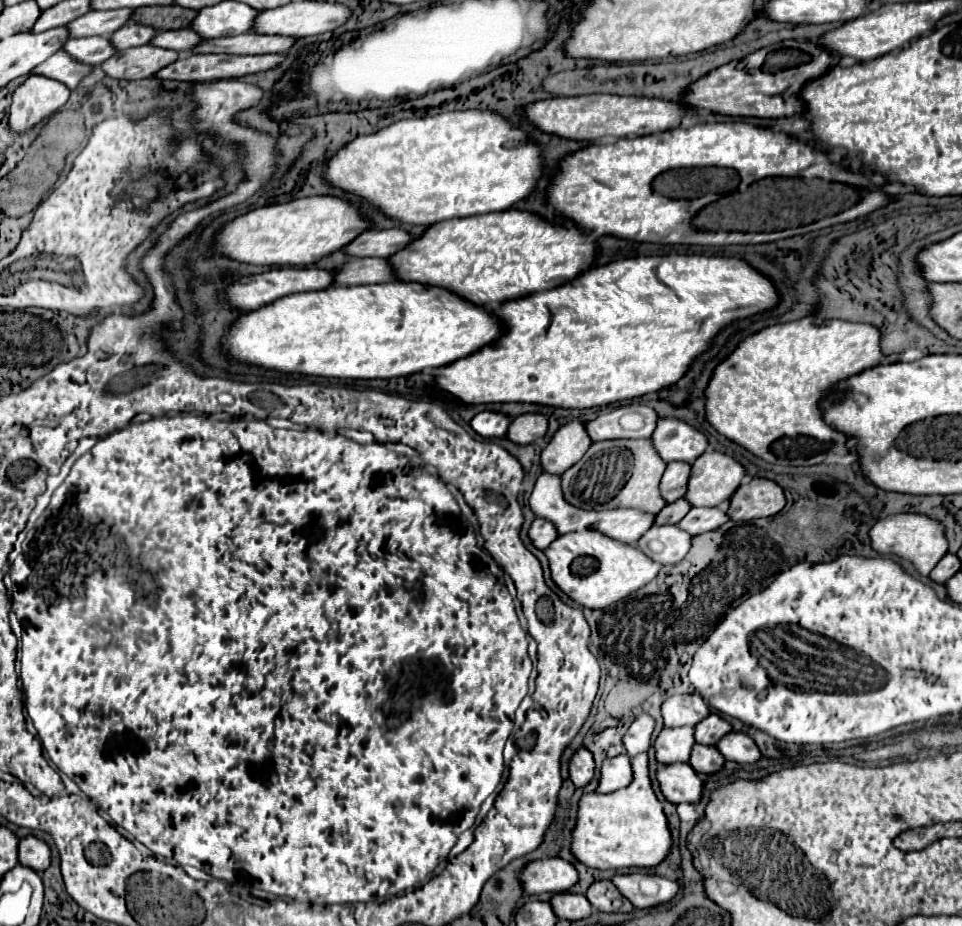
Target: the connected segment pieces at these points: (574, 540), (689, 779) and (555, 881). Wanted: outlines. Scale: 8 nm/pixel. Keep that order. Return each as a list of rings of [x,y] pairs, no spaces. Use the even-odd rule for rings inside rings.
[[[581,529],[577,533],[561,535],[545,549],[545,555],[549,559],[551,579],[555,581],[555,585],[577,605],[587,609],[605,609],[611,603],[625,599],[633,591],[647,585],[651,579],[655,579],[661,569],[659,563],[653,563],[637,547],[617,543],[593,529]]]
[[[689,763],[663,765],[655,773],[661,793],[671,803],[695,803],[701,797],[703,783]]]
[[[551,857],[551,859],[537,859],[527,863],[519,875],[519,885],[527,895],[539,893],[563,893],[571,885],[579,881],[577,871],[571,863]]]

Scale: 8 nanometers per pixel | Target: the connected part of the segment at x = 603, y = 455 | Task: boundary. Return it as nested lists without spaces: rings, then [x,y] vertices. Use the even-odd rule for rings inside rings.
[[[613,439],[605,443],[593,443],[583,455],[583,459],[561,475],[563,497],[579,509],[605,511],[623,507],[655,515],[665,507],[665,501],[659,495],[659,481],[665,467],[667,465],[661,463],[661,459],[657,459],[657,453],[653,451],[653,443],[649,443],[649,439]],[[609,449],[623,451],[617,451],[617,463],[613,471],[607,475],[605,469],[609,461]]]

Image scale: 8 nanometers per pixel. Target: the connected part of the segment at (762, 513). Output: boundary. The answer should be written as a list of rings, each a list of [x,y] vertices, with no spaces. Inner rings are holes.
[[[753,479],[735,491],[727,515],[733,521],[751,521],[777,515],[783,507],[785,495],[775,481]]]

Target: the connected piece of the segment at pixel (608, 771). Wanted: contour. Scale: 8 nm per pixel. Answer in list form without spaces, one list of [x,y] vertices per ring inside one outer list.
[[[617,755],[617,757],[605,759],[601,765],[597,793],[617,791],[621,787],[627,787],[629,781],[631,781],[631,769],[629,769],[629,757],[627,755]]]

